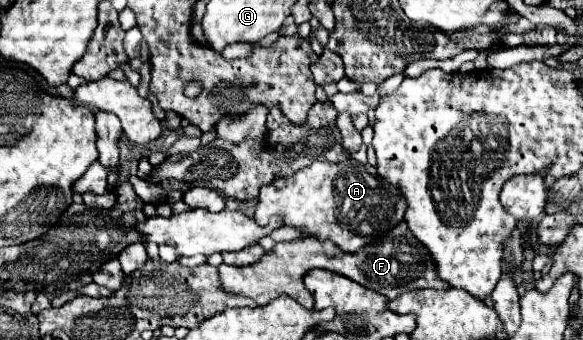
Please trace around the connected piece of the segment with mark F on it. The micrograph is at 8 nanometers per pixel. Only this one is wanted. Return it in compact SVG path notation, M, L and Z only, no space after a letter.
M401 221L397 227L393 227L389 233L377 237L367 247L363 247L357 253L343 253L333 243L319 243L317 239L299 239L299 241L287 241L277 243L269 253L265 253L257 263L245 265L245 267L231 267L221 263L219 279L221 289L229 295L243 295L253 299L257 305L267 305L269 301L277 299L279 295L289 295L297 303L301 303L305 309L313 309L313 297L303 285L303 275L307 269L323 267L335 273L341 273L363 287L369 287L387 299L397 299L397 295L413 289L445 289L445 283L437 279L437 273L433 271L433 261L429 259L429 253L425 253L425 247L413 239L413 233L409 231L407 223Z

